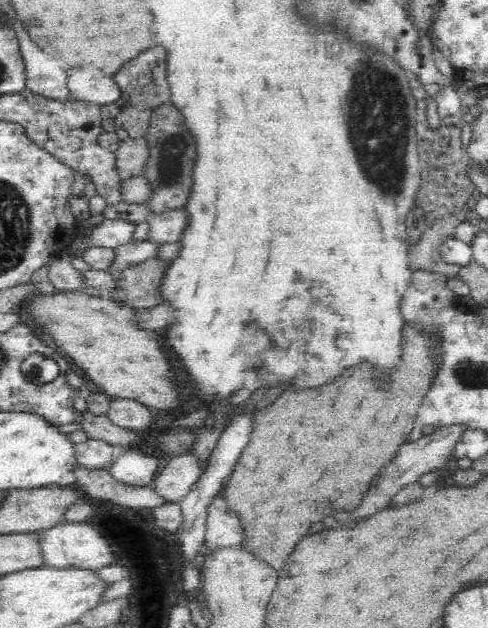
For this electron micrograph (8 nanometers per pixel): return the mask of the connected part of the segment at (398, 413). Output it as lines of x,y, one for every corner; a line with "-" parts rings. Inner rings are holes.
405,321
403,328
401,328
401,346
399,353
399,360
397,364
394,364
391,372
375,372
375,364
371,362
361,362
361,364
355,364
355,366
349,366
341,372
341,376
337,376
335,380
331,380
329,384
319,384
319,386
311,386
311,388
287,388
272,404
271,406
265,406
261,408
255,414
253,420
253,428
251,436
249,438
248,446
243,450
239,461
233,468
233,474
227,478
225,486
221,493
221,496
227,496
227,502
231,506
231,510
237,510
241,514
241,520
243,520
243,526
247,528
247,534
249,534
249,550
253,554
257,554
259,558
267,560
269,564
273,564
273,568
281,570
283,564
287,562
287,556
291,554
293,546
297,544
297,540
309,530
309,526
313,522
321,522
323,517
333,517
335,511
345,509
350,511
355,508
362,499
362,496
371,487
371,480
378,474
380,468
384,466
387,461
393,460
397,448
401,447
401,444
405,444
408,440
408,436
416,423
417,412
423,398
430,392
433,380
436,380
437,372
443,364
443,349
441,349
441,336
437,335
437,332
432,328
423,328
421,324
413,324
412,321
-
291,520
299,522
301,526
291,526

